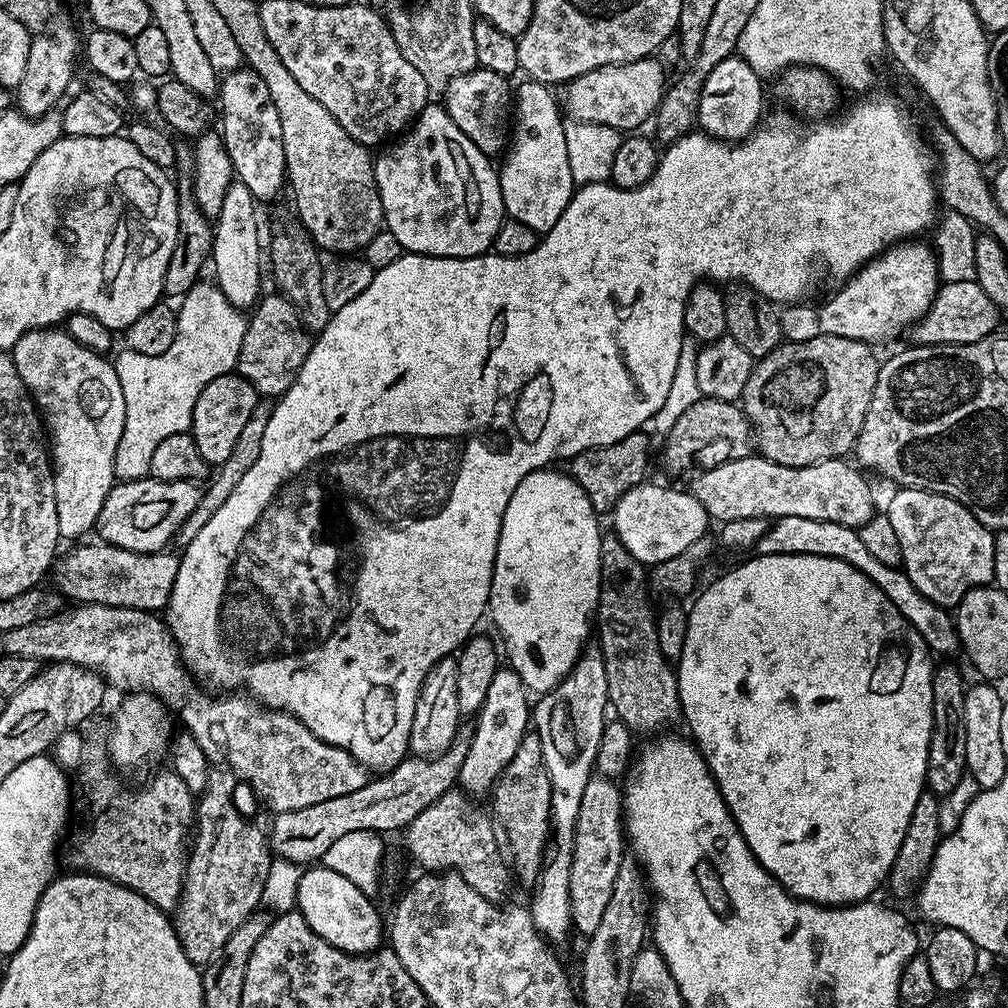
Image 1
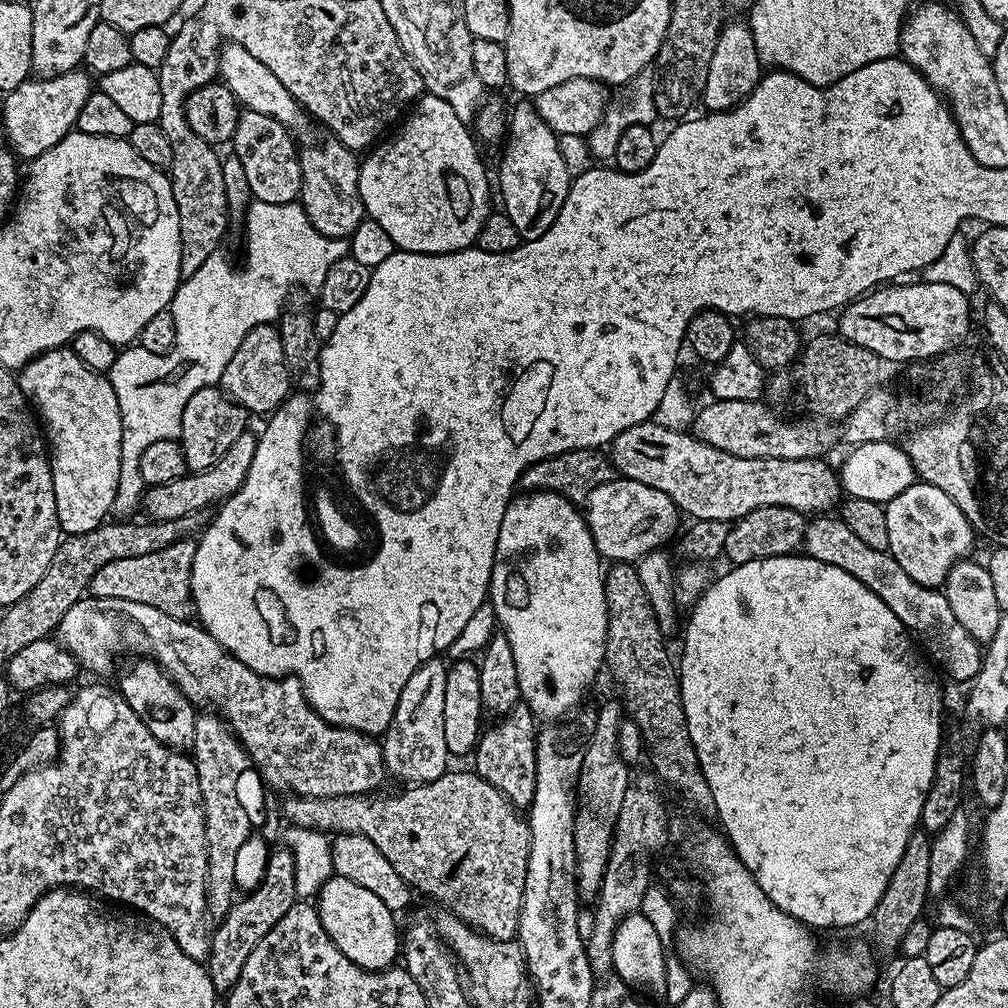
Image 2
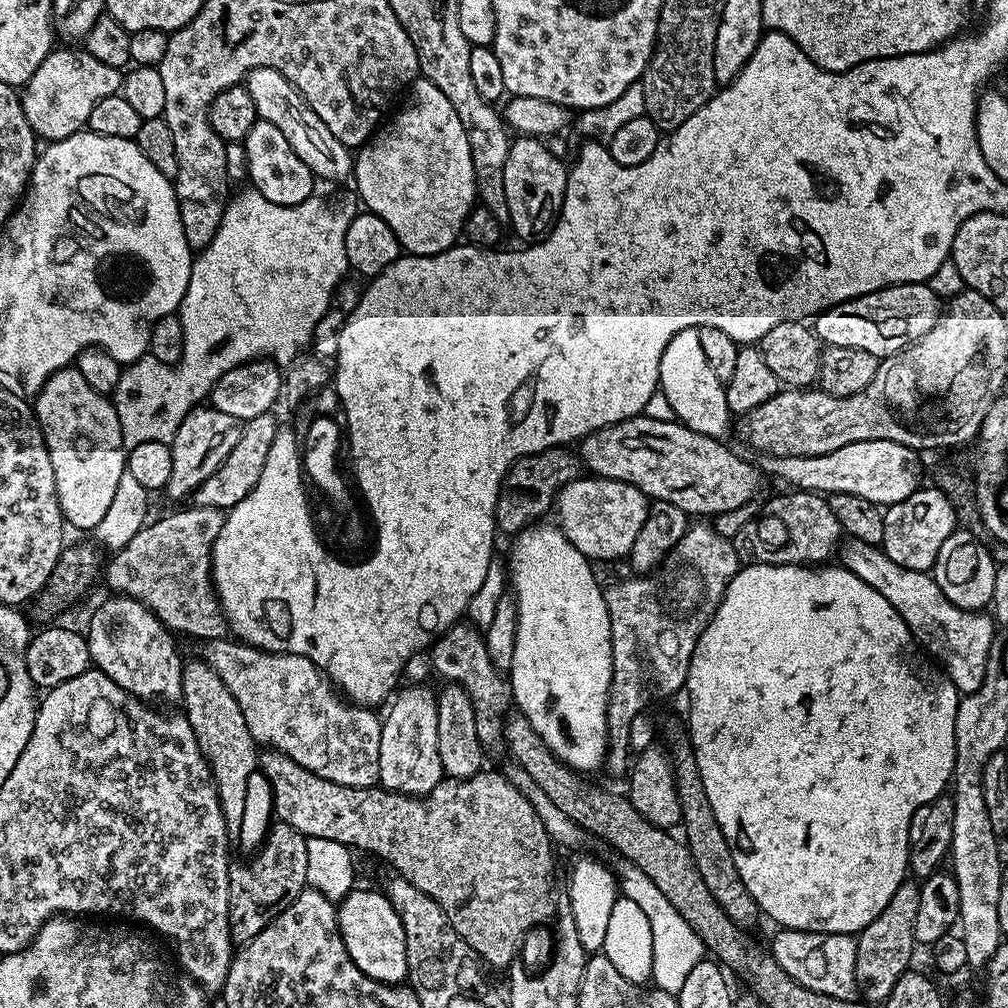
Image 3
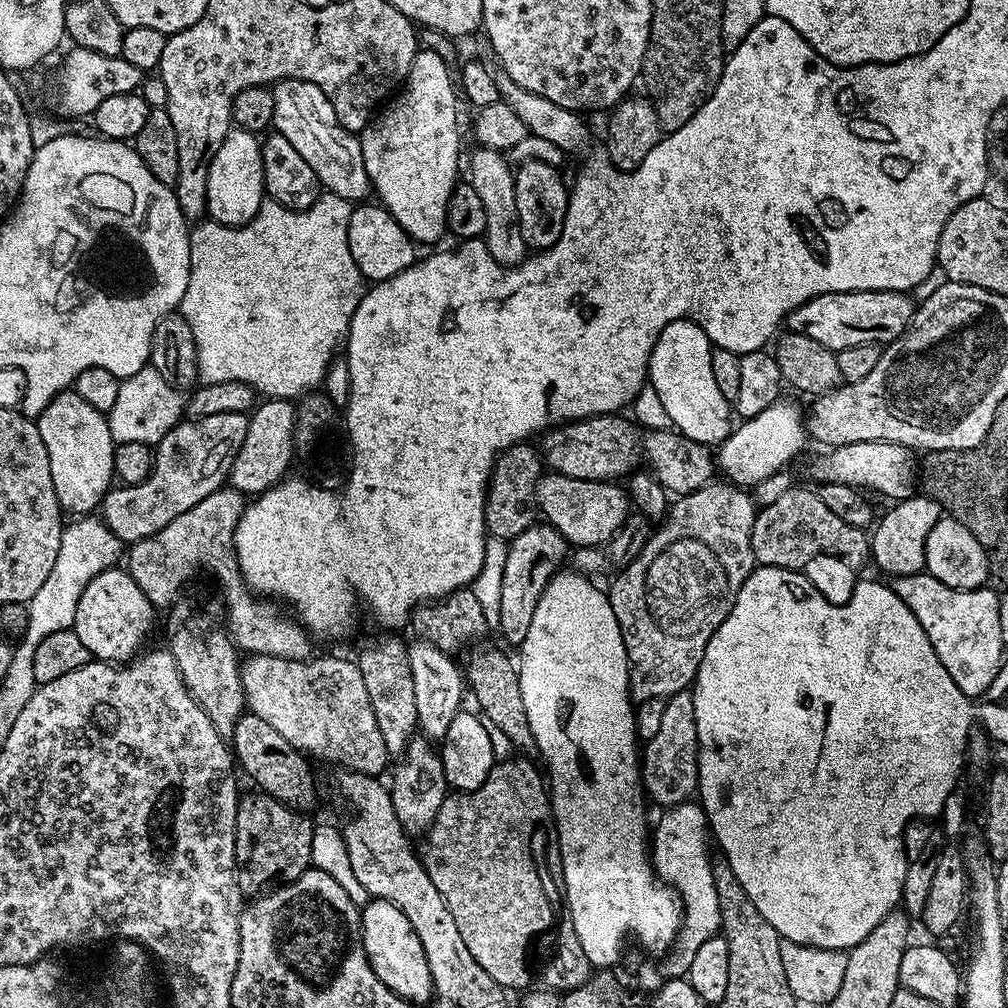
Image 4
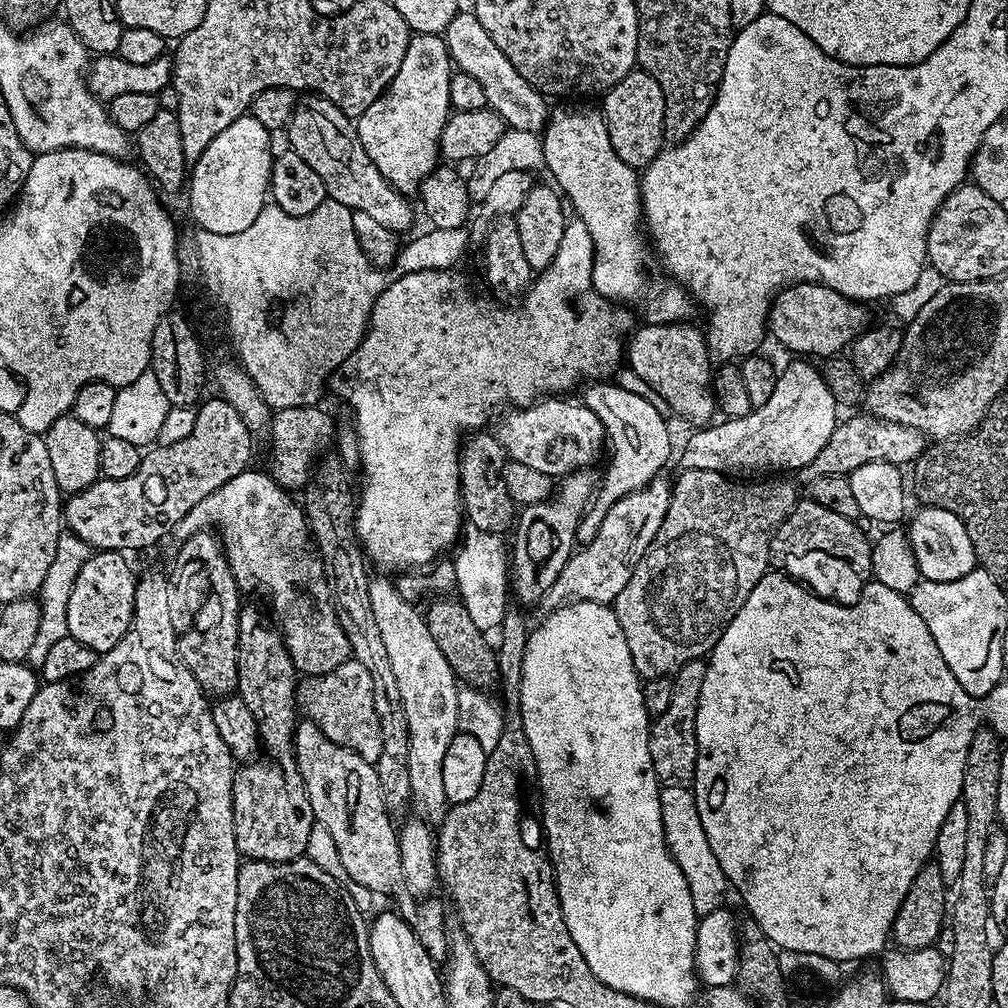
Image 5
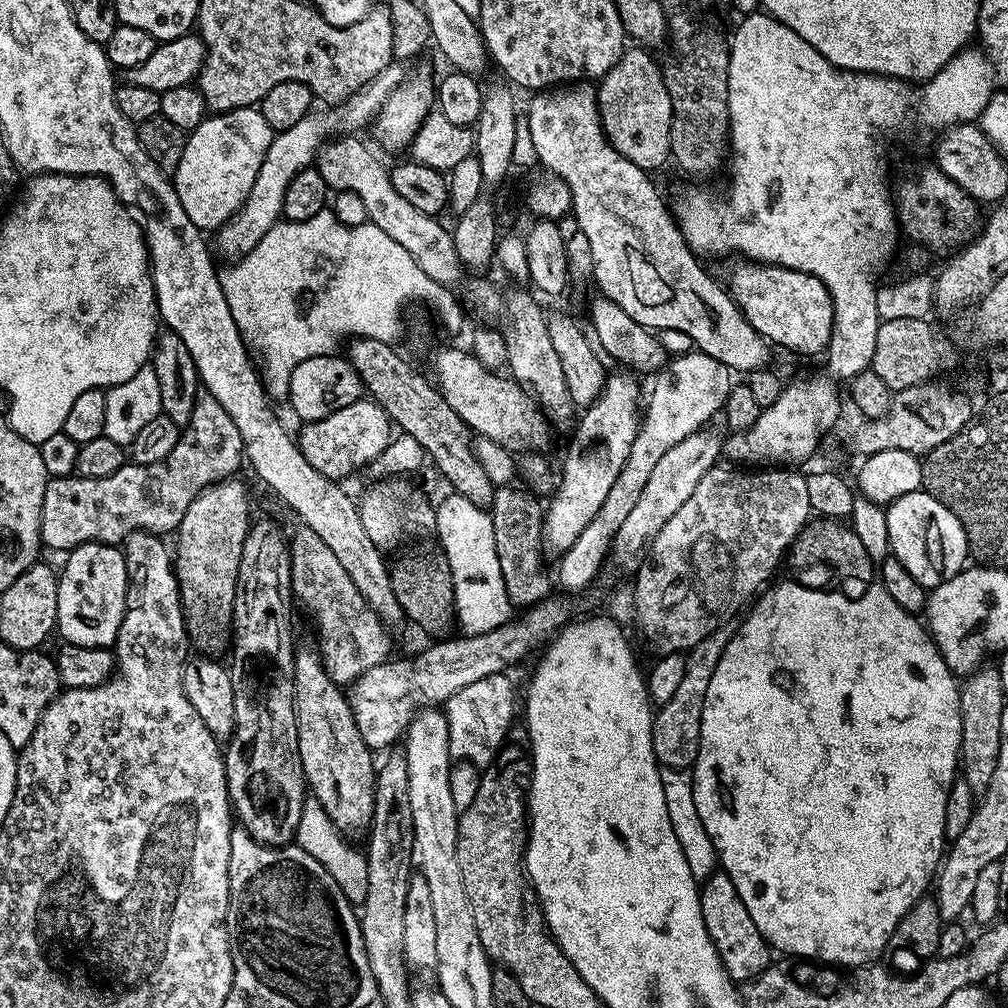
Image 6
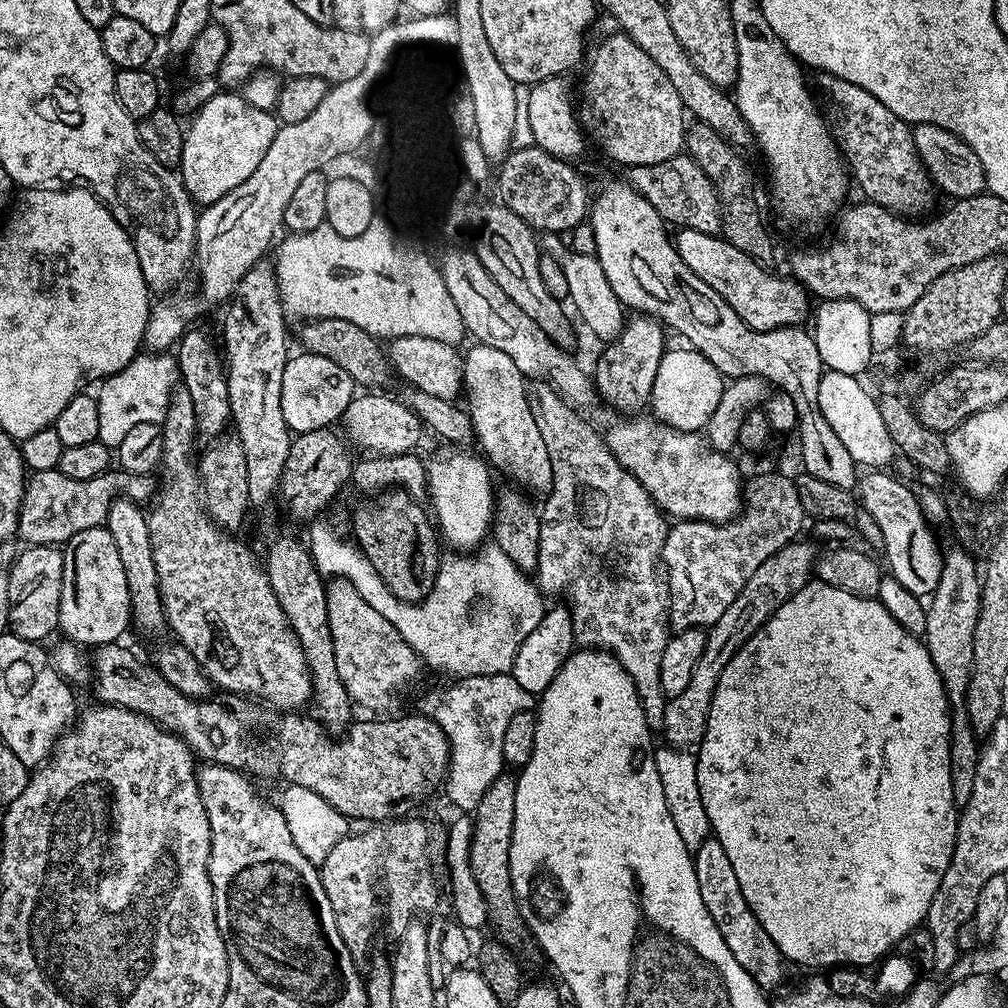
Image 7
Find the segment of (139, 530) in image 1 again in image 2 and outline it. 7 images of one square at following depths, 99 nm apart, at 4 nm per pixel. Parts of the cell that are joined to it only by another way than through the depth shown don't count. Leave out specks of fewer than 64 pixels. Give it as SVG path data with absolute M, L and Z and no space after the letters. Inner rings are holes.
M246 430L240 435L238 442L234 442L234 446L230 446L230 450L226 450L224 457L218 462L214 462L214 466L201 472L188 472L169 484L149 487L144 493L143 511L148 511L148 516L153 521L176 519L190 514L191 511L202 510L208 505L216 506L229 500L242 486L242 482L250 470L250 462L254 462L257 439L255 431L252 433L252 430Z

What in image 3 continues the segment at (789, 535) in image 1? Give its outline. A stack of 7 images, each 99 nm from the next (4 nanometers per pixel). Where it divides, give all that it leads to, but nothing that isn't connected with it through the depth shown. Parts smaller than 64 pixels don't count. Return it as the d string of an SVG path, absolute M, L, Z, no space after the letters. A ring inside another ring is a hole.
M848 538L843 541L839 556L843 568L862 578L866 586L874 586L874 590L898 610L916 643L946 673L950 682L954 682L957 692L967 694L982 686L990 650L997 639L998 628L991 615L954 606L954 602L942 594L935 576L898 566L894 558L884 553L883 547Z

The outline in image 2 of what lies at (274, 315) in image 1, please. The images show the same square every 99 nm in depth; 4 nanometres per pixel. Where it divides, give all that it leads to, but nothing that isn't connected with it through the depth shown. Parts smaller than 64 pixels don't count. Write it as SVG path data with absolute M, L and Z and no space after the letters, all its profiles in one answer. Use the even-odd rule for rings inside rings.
M263 324L246 334L242 346L238 346L238 354L234 354L234 358L230 358L226 365L219 387L248 413L271 414L289 399L288 384L290 377L282 352L280 329L272 324Z

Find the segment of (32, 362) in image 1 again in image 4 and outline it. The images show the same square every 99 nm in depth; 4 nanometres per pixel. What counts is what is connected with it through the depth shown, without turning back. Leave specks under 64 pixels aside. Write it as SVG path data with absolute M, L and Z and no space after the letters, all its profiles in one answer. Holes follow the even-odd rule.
M75 390L60 392L42 410L42 414L35 417L38 434L42 434L42 442L46 442L46 454L50 454L50 478L54 478L54 494L58 498L61 509L65 513L73 512L76 518L83 517L101 507L106 495L114 484L114 454L117 443L112 438L112 431L108 425L108 417L103 412L94 410L90 402L78 398Z

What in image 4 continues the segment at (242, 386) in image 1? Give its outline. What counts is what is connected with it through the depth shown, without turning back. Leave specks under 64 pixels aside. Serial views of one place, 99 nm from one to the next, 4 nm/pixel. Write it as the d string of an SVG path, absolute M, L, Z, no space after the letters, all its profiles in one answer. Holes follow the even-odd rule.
M227 412L226 414L210 414L197 420L181 419L155 445L152 473L142 482L113 487L106 495L102 505L102 519L104 525L122 542L135 542L142 538L150 538L162 530L178 514L186 514L190 506L198 506L202 498L220 491L225 487L228 471L242 446L242 438L246 438L248 416L243 412Z

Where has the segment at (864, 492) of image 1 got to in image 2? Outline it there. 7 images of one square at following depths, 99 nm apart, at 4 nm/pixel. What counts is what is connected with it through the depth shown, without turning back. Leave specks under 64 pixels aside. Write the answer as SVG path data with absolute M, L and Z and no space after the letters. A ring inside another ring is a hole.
M655 422L630 426L630 430L622 430L618 438L610 441L611 448L612 467L623 479L642 482L642 486L654 486L654 490L662 490L662 494L666 494L666 498L674 501L681 513L685 517L690 516L693 521L720 519L735 522L750 514L750 510L758 510L762 506L786 506L805 514L828 514L842 500L841 480L837 469L824 464L828 462L820 458L815 460L738 458L734 454L718 450L713 444L697 440L691 431L670 430L666 426L658 426Z

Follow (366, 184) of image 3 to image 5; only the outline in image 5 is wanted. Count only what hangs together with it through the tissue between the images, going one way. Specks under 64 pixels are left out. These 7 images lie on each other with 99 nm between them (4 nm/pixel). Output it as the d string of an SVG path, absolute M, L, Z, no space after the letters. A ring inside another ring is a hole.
M415 33L406 46L406 58L398 66L398 74L388 84L388 88L361 116L355 117L356 133L362 142L362 150L370 154L370 162L378 166L378 174L390 182L401 194L411 197L419 193L420 184L438 167L441 159L440 139L442 126L446 126L448 117L453 111L450 102L450 78L454 71L452 57L448 55L448 42L443 35Z

